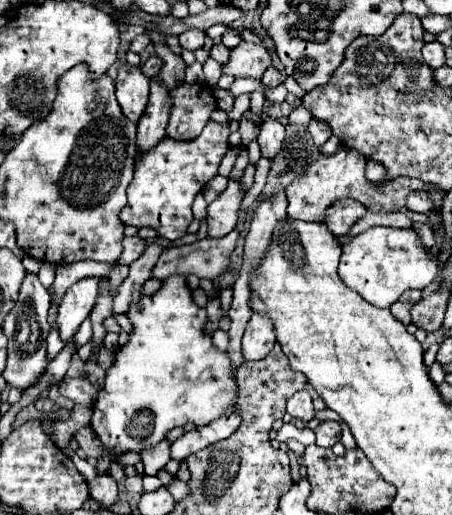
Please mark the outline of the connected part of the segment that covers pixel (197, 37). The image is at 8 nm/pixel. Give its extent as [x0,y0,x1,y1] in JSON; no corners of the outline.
[179,29,205,51]

